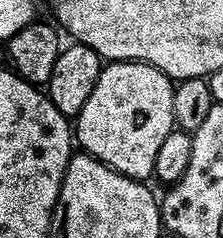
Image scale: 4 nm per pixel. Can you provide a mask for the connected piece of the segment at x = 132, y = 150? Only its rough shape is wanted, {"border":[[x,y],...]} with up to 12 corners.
{"border":[[142,61],[106,64],[76,144],[148,182],[175,128],[174,88]]}

